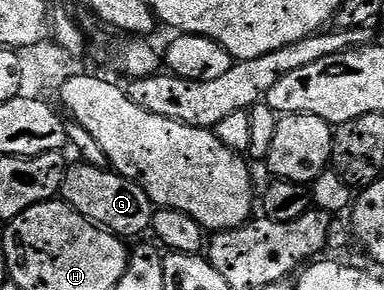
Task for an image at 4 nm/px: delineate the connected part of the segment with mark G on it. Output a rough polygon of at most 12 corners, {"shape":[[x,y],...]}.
{"shape":[[86,162],[61,196],[120,238],[150,229],[157,208],[136,180]]}

